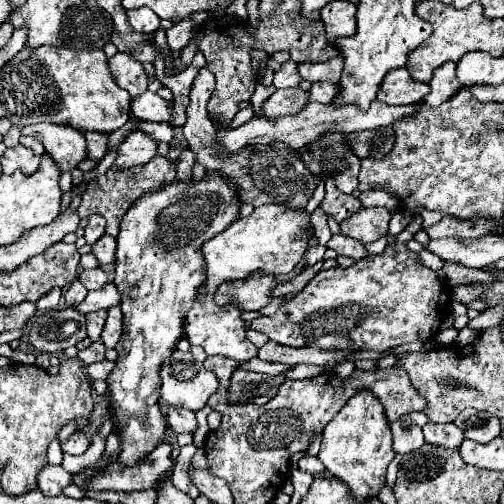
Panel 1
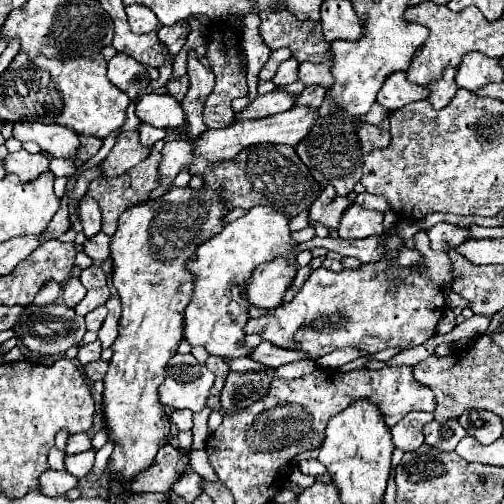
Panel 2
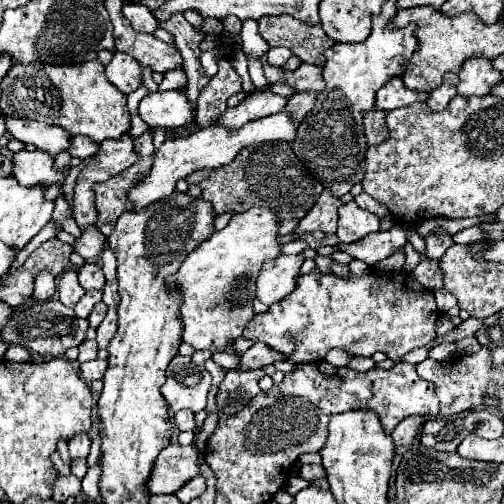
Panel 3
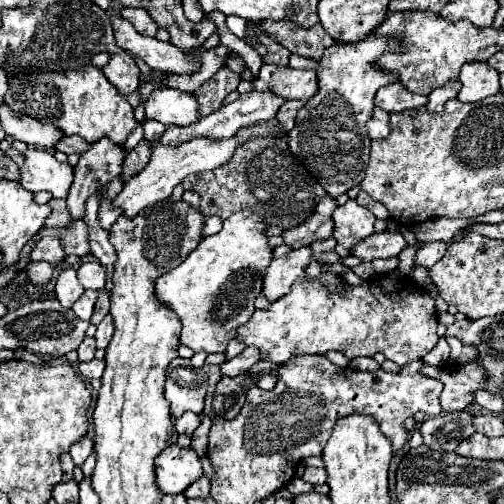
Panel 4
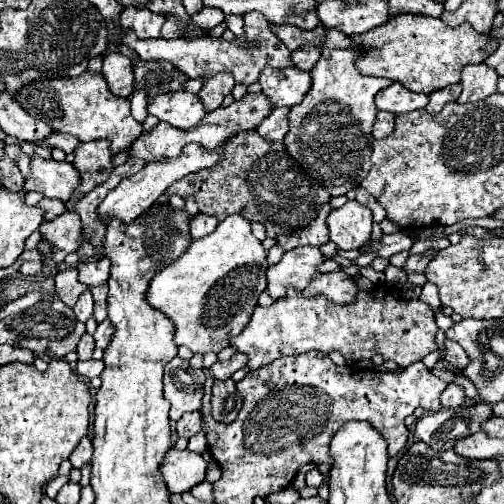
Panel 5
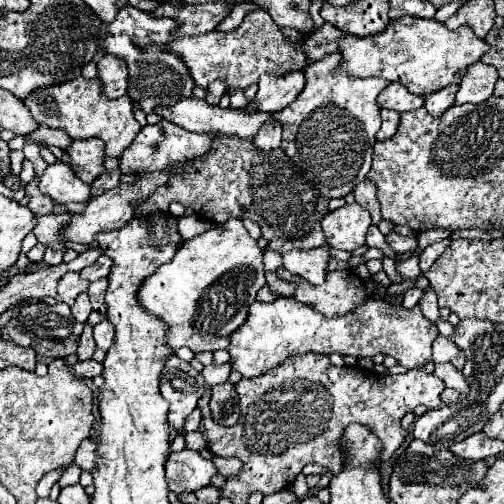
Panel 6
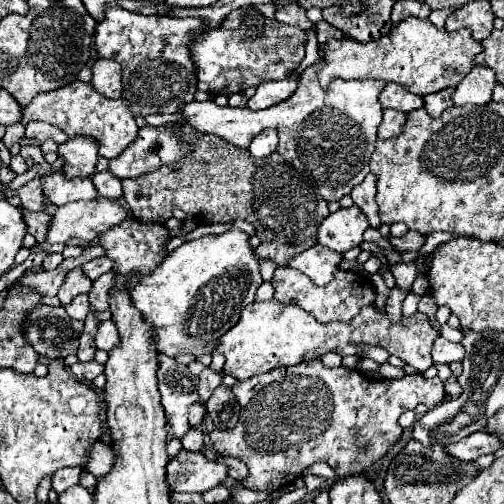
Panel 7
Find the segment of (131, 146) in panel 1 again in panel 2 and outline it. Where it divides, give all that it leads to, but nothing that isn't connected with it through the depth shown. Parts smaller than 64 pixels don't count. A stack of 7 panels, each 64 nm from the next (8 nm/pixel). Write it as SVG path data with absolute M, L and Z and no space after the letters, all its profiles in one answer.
M138 130L122 132L118 136L114 148L110 150L110 154L98 164L102 176L120 176L128 168L132 168L134 164L144 160L144 156L148 156L150 150L140 146L138 142L140 142L138 140Z

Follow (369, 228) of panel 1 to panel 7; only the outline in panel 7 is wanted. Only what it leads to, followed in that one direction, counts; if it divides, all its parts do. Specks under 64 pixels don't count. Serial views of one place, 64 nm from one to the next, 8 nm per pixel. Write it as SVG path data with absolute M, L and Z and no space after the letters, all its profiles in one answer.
M358 206L340 208L338 212L324 218L318 228L318 242L336 252L346 252L362 244L362 234L368 228L366 216Z

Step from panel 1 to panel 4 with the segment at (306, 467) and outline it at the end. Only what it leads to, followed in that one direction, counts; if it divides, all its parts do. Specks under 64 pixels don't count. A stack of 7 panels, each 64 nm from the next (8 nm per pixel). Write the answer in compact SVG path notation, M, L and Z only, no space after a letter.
M306 468L304 474L302 474L302 480L310 482L312 486L324 484L326 482L326 472L324 472L324 468Z

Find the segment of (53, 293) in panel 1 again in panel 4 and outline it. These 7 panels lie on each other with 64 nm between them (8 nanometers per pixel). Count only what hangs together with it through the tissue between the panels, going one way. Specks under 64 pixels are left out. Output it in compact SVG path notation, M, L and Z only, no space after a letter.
M30 262L26 266L26 272L34 284L46 284L52 278L52 266L46 262Z

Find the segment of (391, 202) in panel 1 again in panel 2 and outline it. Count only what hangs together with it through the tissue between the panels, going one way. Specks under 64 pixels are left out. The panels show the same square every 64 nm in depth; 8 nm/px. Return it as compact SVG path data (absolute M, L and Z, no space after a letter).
M362 192L356 196L356 204L366 208L366 210L378 210L378 212L386 212L388 210L388 202L384 202L382 196L372 196L368 192Z

